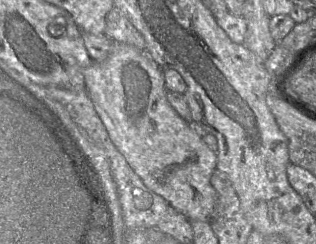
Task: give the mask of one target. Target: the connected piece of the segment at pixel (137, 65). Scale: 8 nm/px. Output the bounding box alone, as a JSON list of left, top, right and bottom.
[84,42,217,222]

